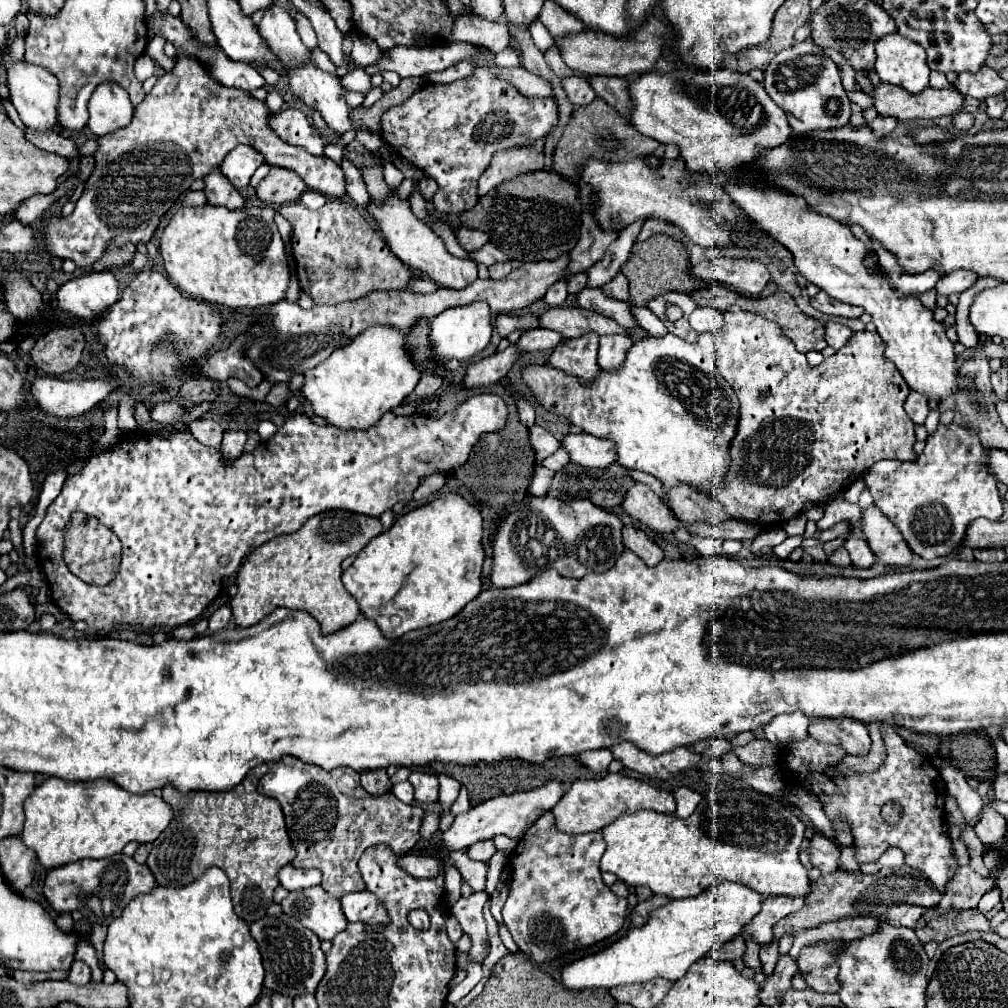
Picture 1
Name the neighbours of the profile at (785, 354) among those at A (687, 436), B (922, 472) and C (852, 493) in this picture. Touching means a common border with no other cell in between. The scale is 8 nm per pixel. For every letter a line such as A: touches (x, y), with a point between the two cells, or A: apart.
A: touches (737, 420)
B: touches (887, 459)
C: touches (849, 485)

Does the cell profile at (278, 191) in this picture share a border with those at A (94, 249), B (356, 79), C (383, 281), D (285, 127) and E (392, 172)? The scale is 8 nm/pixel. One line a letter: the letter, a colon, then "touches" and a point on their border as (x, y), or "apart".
A: touches (294, 174)
B: apart
C: touches (287, 202)
D: apart
E: apart

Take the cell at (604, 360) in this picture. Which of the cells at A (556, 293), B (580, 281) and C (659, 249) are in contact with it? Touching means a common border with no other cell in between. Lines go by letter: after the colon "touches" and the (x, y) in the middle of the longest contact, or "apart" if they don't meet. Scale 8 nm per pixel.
A: apart
B: apart
C: apart

